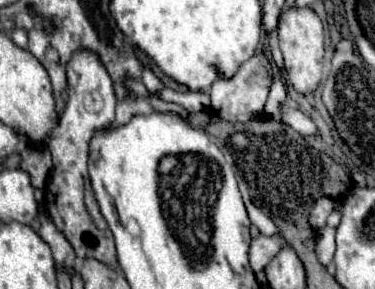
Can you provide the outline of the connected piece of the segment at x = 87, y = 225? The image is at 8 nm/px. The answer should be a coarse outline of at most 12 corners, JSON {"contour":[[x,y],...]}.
{"contour":[[95,53],[67,65],[67,109],[47,137],[45,203],[75,249],[119,271],[87,173],[117,99]]}

